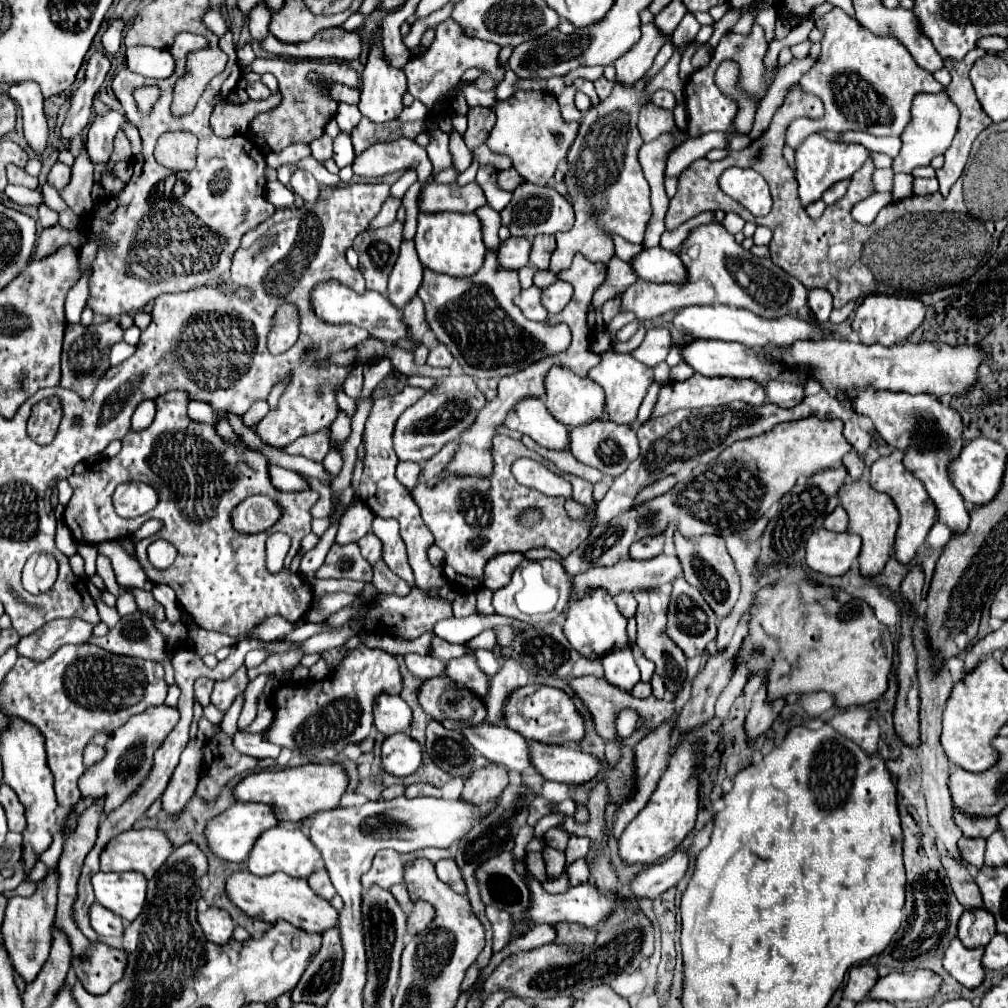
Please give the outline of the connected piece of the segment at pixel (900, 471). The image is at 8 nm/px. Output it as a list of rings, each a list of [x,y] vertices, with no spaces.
[[[893,451],[887,457],[879,457],[869,469],[869,473],[871,473],[869,483],[871,483],[873,489],[877,489],[881,493],[887,493],[893,499],[893,503],[897,505],[901,519],[899,519],[899,529],[897,529],[897,535],[895,535],[895,557],[901,563],[909,563],[917,555],[917,549],[923,545],[931,525],[935,523],[937,511],[935,511],[935,503],[931,501],[929,493],[925,491],[923,483],[905,469],[901,459],[903,459],[901,451]]]

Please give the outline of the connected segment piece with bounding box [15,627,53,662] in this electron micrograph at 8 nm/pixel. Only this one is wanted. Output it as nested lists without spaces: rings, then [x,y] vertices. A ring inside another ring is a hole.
[[[44,627],[32,635],[22,637],[17,644],[17,647],[15,647],[15,649],[17,649],[17,653],[19,653],[19,655],[25,655],[25,657],[30,657],[30,659],[37,662],[41,662],[49,658],[53,651],[48,651],[38,645],[38,639],[43,631]]]

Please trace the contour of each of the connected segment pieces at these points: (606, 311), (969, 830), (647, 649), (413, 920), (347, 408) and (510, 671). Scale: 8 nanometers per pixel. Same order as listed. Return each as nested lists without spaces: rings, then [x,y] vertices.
[[[611,299],[611,301],[607,301],[607,303],[603,305],[603,321],[605,321],[605,323],[609,323],[609,321],[621,311],[619,305],[621,305],[619,299]]]
[[[953,809],[953,819],[965,837],[987,839],[993,831],[997,831],[997,817],[971,817]]]
[[[651,589],[651,591],[635,591],[635,599],[637,599],[637,615],[635,615],[637,617],[637,647],[643,651],[647,659],[651,659],[657,665],[657,673],[663,677],[669,693],[677,693],[687,677],[687,671],[685,671],[683,651],[677,649],[675,643],[663,633],[669,597],[661,589]]]
[[[415,901],[413,909],[411,909],[409,917],[407,917],[407,931],[409,931],[409,935],[421,933],[433,921],[433,915],[435,915],[435,911],[433,911],[433,907],[429,903]]]
[[[342,390],[337,391],[336,399],[339,408],[342,409],[349,416],[349,418],[352,418],[357,410],[355,400],[347,396]]]
[[[509,659],[499,669],[499,673],[491,679],[489,695],[485,697],[485,705],[489,711],[487,723],[491,723],[491,725],[505,723],[505,703],[507,703],[509,695],[527,683],[529,683],[529,671],[525,667],[521,667],[519,661]]]

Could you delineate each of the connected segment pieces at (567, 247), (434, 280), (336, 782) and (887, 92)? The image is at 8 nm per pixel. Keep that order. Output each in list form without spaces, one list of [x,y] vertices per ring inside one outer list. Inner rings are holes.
[[[667,43],[657,53],[653,67],[647,75],[633,85],[615,81],[611,95],[591,107],[579,125],[579,133],[567,153],[569,169],[565,173],[567,199],[575,209],[575,225],[571,231],[565,231],[557,237],[557,247],[551,255],[549,271],[565,271],[575,253],[581,253],[591,262],[608,264],[615,255],[613,241],[606,233],[621,235],[629,243],[643,243],[647,221],[651,219],[649,203],[649,183],[643,177],[641,165],[637,161],[637,151],[643,145],[643,139],[637,129],[639,113],[649,103],[645,99],[645,87],[659,69],[665,67],[673,53],[673,43]]]
[[[489,251],[481,271],[469,279],[453,279],[449,275],[425,271],[417,295],[425,303],[429,327],[435,331],[439,343],[443,343],[459,361],[463,371],[471,377],[501,379],[547,355],[567,351],[571,343],[571,331],[565,323],[549,325],[545,321],[529,321],[513,303],[513,297],[519,295],[519,291],[517,271],[503,269],[497,263],[497,255]]]
[[[327,763],[327,765],[301,765],[293,769],[275,769],[275,771],[259,771],[247,775],[237,787],[235,797],[239,801],[259,801],[259,803],[273,803],[277,817],[281,823],[297,823],[307,817],[313,817],[319,811],[335,809],[341,803],[341,795],[349,785],[347,771],[341,763]]]
[[[833,7],[833,11],[825,13],[823,17],[815,17],[813,23],[819,31],[823,31],[823,51],[809,73],[801,77],[801,85],[809,93],[821,97],[825,103],[825,117],[795,119],[785,137],[785,143],[793,149],[801,145],[807,135],[819,129],[829,129],[835,133],[865,131],[871,135],[899,137],[909,123],[913,95],[943,91],[943,85],[935,81],[929,71],[921,69],[907,47],[893,35],[871,33],[839,7]]]

